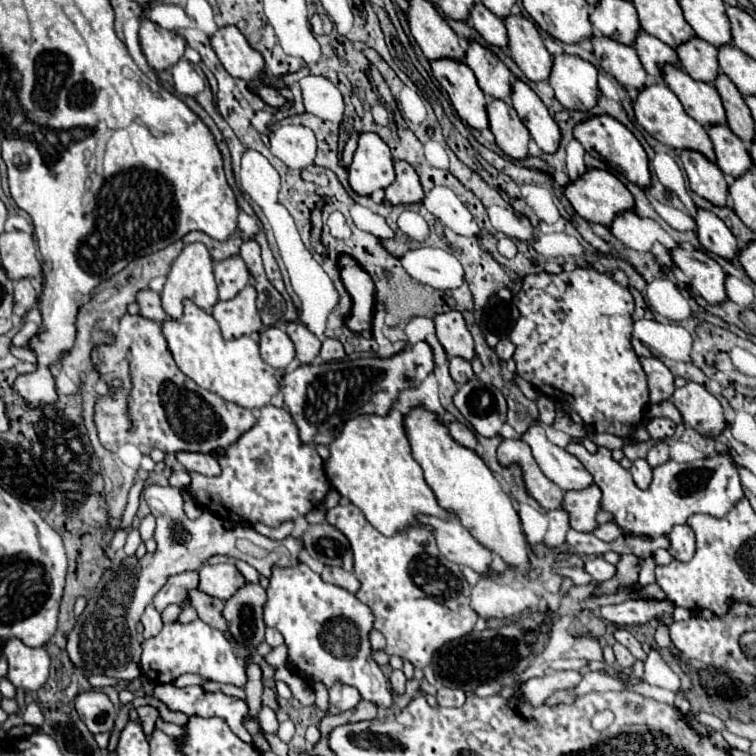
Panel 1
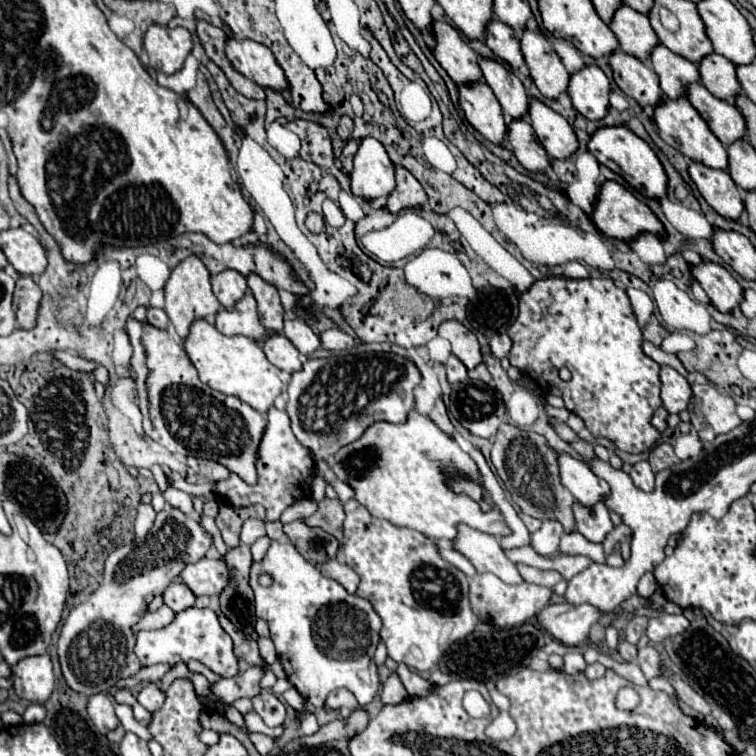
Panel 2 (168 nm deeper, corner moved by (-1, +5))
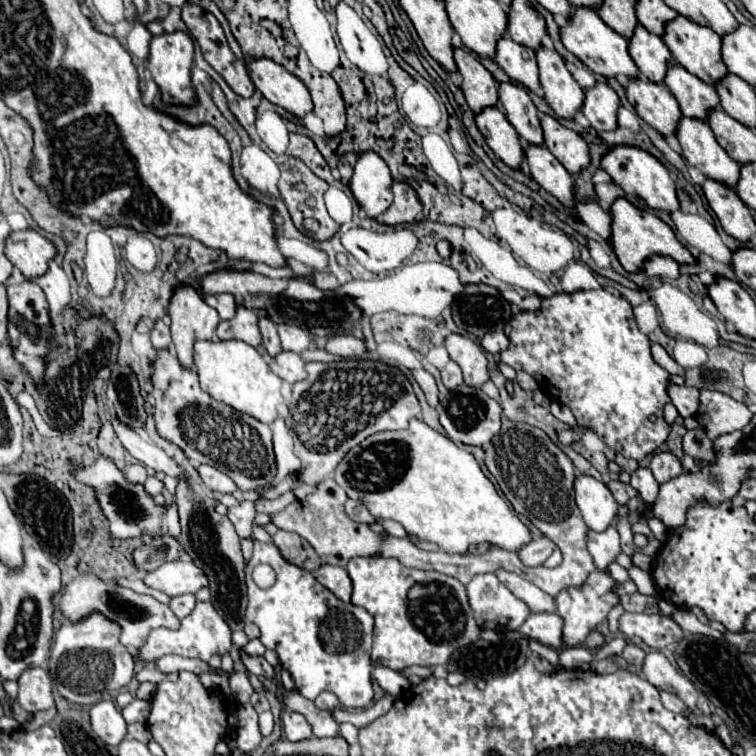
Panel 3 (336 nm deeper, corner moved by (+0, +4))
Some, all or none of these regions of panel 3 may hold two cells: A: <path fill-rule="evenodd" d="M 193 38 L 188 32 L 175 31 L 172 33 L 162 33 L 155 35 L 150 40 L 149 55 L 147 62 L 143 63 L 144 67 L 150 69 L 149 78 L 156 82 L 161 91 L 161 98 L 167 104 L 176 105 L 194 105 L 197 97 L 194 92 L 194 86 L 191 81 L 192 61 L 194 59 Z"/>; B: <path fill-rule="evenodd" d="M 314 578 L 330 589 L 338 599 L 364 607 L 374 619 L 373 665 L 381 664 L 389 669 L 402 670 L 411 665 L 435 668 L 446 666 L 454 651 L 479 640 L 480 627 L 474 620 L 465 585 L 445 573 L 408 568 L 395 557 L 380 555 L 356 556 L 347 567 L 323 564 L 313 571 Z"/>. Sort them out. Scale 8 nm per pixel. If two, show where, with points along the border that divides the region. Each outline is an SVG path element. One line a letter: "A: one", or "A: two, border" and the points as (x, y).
A: one
B: two, border (345, 567), (352, 584), (351, 601)

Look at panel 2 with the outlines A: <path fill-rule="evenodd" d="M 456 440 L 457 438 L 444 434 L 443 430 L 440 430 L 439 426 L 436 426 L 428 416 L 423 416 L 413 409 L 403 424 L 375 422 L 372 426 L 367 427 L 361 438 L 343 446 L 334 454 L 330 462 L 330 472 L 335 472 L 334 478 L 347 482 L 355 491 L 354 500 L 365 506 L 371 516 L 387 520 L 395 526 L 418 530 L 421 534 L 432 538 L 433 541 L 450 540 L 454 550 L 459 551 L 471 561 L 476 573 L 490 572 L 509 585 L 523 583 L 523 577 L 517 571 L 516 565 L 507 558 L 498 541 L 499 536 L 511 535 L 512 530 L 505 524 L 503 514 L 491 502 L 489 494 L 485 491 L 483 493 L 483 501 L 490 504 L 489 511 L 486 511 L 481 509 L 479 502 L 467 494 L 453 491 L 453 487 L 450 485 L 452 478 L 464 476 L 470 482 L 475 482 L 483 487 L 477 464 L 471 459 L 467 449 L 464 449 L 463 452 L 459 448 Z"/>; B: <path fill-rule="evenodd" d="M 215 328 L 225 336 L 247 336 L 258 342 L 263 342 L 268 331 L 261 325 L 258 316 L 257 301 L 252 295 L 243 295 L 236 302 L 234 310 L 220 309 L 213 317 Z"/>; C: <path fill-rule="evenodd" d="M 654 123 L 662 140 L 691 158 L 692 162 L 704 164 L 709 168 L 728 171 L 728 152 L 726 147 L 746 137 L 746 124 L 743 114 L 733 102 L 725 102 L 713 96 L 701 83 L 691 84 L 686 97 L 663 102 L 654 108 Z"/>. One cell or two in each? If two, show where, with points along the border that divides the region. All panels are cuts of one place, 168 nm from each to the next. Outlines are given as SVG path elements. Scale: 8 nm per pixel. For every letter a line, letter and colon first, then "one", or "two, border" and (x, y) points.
A: two, border (497, 537), (469, 525), (460, 524), (452, 541)
B: one
C: two, border (686, 96), (710, 131), (725, 147)

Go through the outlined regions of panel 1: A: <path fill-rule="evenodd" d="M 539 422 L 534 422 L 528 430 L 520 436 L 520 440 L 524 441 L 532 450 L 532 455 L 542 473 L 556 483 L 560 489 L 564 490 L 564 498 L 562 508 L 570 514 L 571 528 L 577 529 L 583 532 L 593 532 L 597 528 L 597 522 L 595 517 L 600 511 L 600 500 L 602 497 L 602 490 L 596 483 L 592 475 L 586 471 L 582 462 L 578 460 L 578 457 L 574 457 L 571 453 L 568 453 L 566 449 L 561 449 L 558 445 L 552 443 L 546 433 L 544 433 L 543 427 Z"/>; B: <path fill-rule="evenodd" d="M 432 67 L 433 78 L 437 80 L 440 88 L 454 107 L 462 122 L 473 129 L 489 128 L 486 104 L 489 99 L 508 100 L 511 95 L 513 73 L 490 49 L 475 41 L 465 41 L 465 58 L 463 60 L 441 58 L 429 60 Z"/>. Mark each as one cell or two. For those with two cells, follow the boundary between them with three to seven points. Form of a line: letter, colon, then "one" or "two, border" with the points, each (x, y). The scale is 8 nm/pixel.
A: two, border (593, 483), (580, 489), (569, 489), (564, 492)
B: two, border (463, 59), (473, 73), (477, 85), (488, 99)

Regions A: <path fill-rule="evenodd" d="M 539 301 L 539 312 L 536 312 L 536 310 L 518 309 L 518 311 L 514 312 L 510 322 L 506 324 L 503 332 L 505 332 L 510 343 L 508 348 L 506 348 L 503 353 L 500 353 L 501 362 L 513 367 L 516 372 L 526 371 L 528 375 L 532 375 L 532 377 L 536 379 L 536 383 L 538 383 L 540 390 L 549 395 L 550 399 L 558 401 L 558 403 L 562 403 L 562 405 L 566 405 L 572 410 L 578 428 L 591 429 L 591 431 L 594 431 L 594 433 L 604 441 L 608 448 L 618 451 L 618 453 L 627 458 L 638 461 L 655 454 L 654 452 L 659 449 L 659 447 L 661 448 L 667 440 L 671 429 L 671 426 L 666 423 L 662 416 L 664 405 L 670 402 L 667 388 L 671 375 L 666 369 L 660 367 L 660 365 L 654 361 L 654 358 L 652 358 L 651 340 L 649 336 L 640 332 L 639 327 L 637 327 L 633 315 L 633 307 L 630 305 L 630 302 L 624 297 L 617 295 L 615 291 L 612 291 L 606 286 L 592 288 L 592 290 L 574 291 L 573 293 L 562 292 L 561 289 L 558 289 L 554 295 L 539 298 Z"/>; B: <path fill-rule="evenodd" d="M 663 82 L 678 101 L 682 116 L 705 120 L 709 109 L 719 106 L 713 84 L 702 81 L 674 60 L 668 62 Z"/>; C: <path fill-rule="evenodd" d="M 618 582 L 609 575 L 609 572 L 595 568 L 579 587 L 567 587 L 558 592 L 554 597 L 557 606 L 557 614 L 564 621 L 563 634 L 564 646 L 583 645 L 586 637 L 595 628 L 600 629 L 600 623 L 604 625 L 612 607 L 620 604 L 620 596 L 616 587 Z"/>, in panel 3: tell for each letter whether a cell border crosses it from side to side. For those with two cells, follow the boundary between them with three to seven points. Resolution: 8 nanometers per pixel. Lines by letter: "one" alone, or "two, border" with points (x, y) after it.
A: one
B: one
C: one

